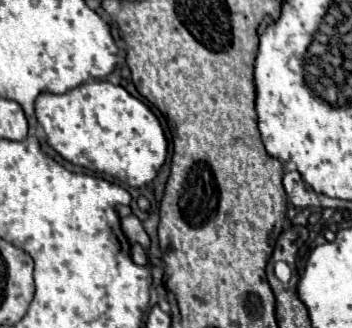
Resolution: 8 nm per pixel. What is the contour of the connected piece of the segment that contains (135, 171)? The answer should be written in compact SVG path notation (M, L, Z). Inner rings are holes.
M92 81L84 83L76 89L70 89L62 95L54 95L48 91L42 91L36 99L36 119L44 127L48 143L68 161L96 169L102 173L108 173L116 177L120 183L128 187L142 187L150 183L160 167L166 161L168 155L168 143L164 137L164 129L156 115L136 97L132 97L124 87L112 85L110 81Z

